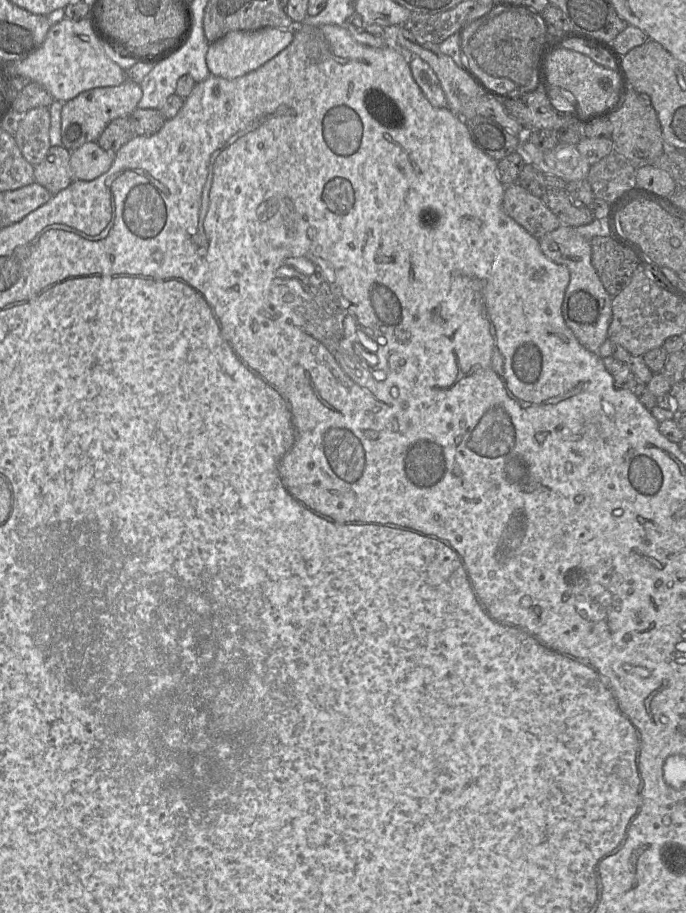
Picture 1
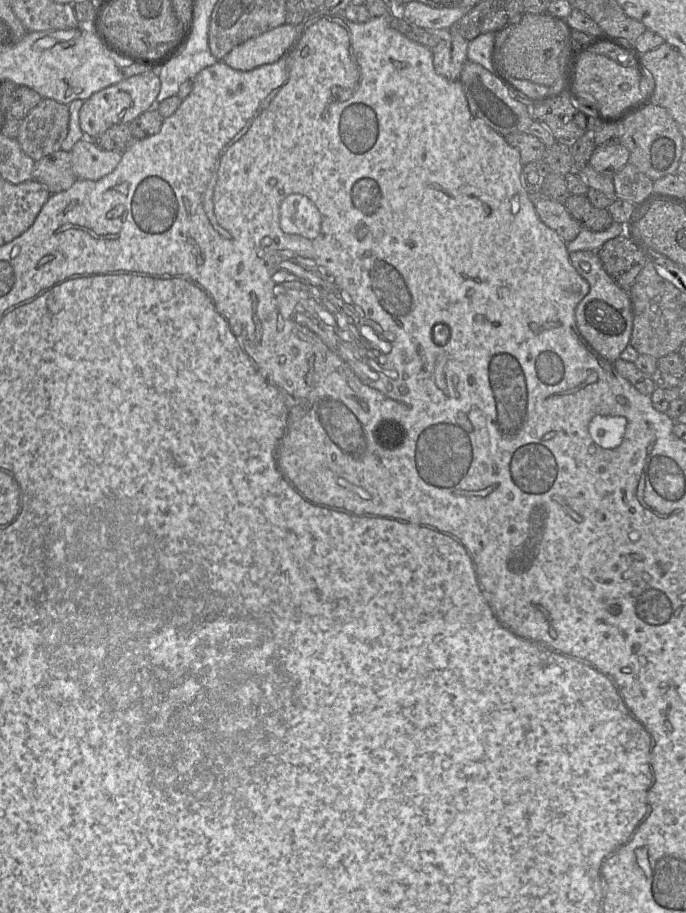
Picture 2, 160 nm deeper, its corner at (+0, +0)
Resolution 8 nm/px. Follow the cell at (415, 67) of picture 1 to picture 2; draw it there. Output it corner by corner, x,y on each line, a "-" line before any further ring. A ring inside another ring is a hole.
448,29
437,31
440,42
432,48
435,71
450,80
458,80
464,64
468,61
470,41
461,35
451,35

